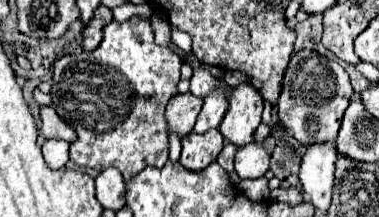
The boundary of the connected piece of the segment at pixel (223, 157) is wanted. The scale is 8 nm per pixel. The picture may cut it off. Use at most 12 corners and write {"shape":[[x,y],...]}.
{"shape":[[226,142],[218,156],[218,164],[226,170],[234,170],[236,146]]}

